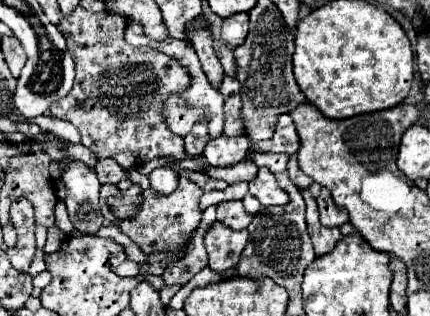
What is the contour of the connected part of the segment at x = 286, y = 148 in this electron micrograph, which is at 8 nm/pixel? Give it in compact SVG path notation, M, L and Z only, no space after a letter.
M278 115L278 123L276 123L276 131L274 137L264 141L264 143L256 143L260 147L260 151L272 151L272 153L288 153L294 155L300 147L298 143L298 135L294 129L294 121L290 115Z

